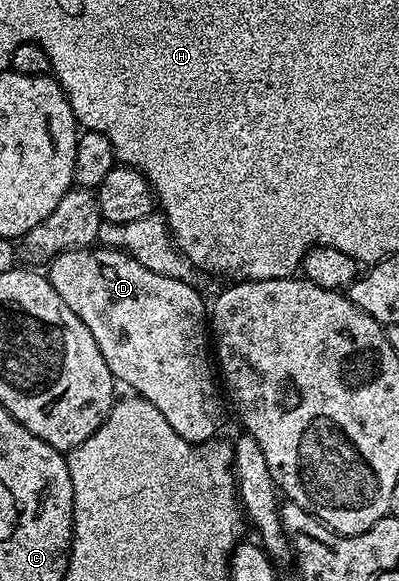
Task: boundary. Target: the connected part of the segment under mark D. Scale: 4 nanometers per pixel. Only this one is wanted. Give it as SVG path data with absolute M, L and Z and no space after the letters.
M101 246L63 252L48 269L47 280L96 339L114 378L152 402L185 441L209 443L224 422L226 402L208 354L206 305L193 283L152 272L131 255Z

